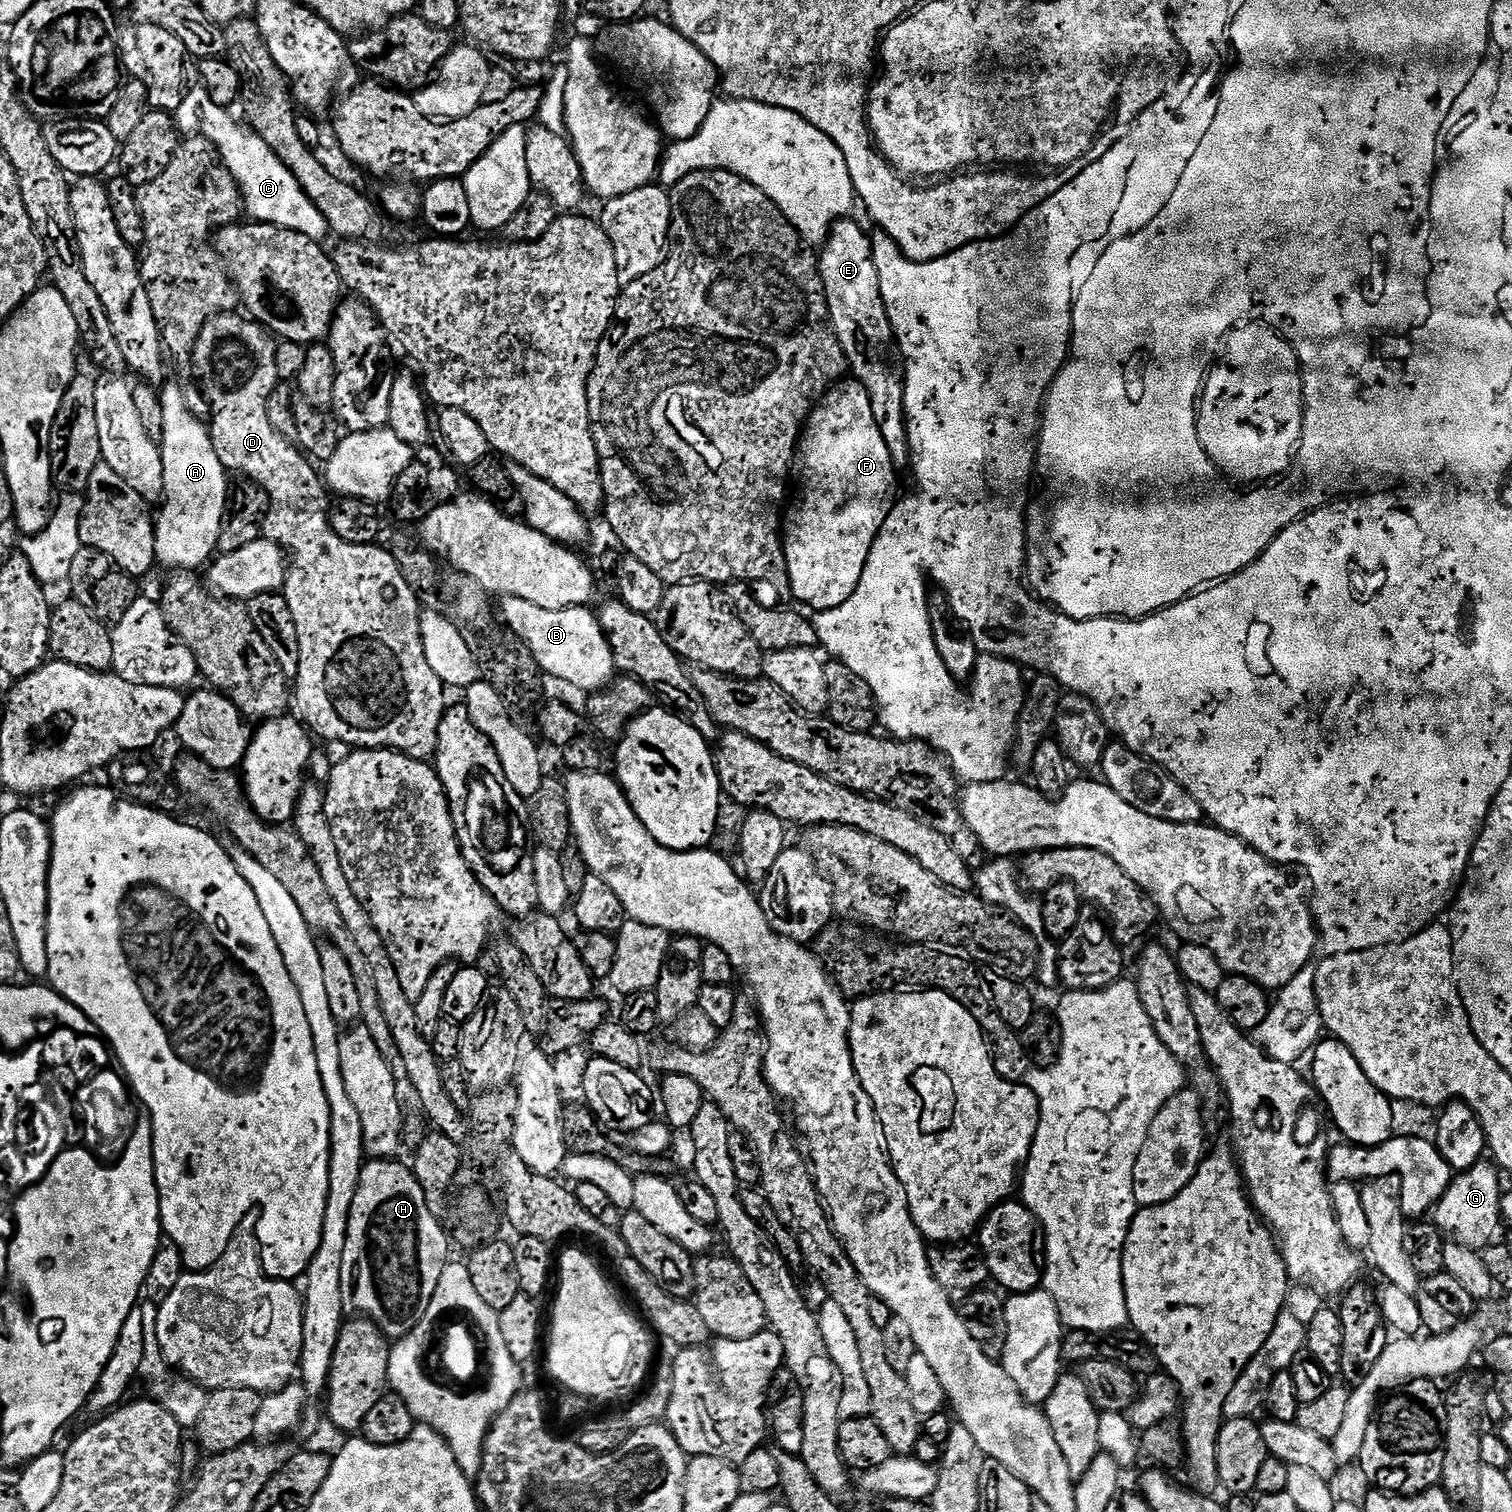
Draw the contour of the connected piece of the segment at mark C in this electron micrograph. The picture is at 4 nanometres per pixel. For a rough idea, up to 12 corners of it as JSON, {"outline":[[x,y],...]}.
{"outline":[[212,104],[183,121],[215,146],[253,221],[327,241],[330,229],[256,132]]}

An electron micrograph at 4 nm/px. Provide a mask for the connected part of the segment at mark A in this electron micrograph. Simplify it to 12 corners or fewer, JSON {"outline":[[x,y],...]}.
{"outline":[[178,385],[159,393],[156,559],[217,555],[230,476]]}

